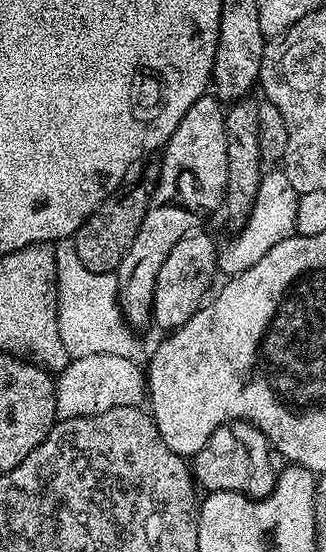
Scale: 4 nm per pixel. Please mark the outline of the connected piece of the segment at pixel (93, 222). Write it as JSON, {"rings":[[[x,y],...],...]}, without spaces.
{"rings":[[[156,154],[138,158],[135,167],[140,171],[140,176],[133,175],[127,182],[118,185],[116,190],[100,203],[98,210],[94,210],[94,214],[90,214],[87,222],[76,231],[74,241],[78,258],[88,270],[115,273],[142,226],[142,218],[146,218],[146,210],[160,180],[160,161],[161,157]]]}

